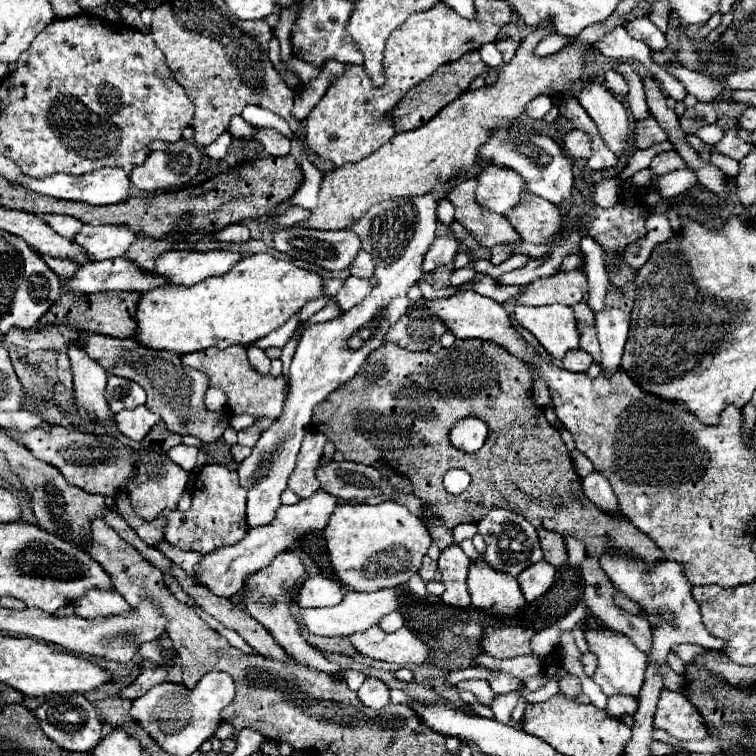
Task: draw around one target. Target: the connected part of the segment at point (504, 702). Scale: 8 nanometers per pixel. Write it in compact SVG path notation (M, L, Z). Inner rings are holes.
M510 692L510 694L502 694L502 696L498 696L498 698L494 700L494 704L492 704L492 712L494 712L494 716L496 716L498 722L502 722L502 724L510 724L510 726L514 726L514 728L520 728L520 720L516 722L516 720L512 718L514 696L520 696L520 692Z

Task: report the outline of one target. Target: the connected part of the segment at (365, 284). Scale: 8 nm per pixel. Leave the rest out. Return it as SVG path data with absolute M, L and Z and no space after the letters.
M348 276L346 284L340 288L340 292L334 296L334 300L338 302L338 306L346 312L354 306L358 306L372 290L374 286L370 284L370 280L366 278L358 278L358 276Z

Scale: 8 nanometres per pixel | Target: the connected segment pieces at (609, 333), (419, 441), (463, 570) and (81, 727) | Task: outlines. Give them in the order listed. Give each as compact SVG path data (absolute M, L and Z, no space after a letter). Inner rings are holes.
M606 306L598 314L594 314L594 320L596 320L596 332L602 348L602 368L608 374L612 374L620 366L624 354L630 318L624 310Z
M478 338L456 340L448 350L442 348L438 354L408 352L396 344L382 344L366 358L362 370L346 382L346 386L340 386L326 402L314 408L312 428L324 432L334 442L336 450L344 454L344 460L360 464L374 464L380 460L390 462L390 466L412 480L414 494L418 494L432 512L428 516L442 518L446 528L454 528L462 522L478 522L492 506L500 506L522 514L536 528L558 532L562 538L574 536L582 540L586 544L586 554L594 558L614 550L614 554L632 556L646 566L656 566L656 562L666 560L662 550L658 550L658 546L654 546L654 542L624 514L598 510L598 506L584 496L582 478L574 470L570 452L560 438L560 432L552 428L544 410L534 402L532 384L530 368L508 350L502 350L502 346L494 346L494 342L480 342ZM470 416L488 424L488 440L476 454L468 454L450 442L452 426L460 418ZM450 468L464 468L472 476L466 494L452 496L444 490L442 476Z
M458 544L448 546L446 550L440 552L438 568L442 572L442 584L446 588L442 594L442 602L458 608L470 604L470 594L466 590L468 566L470 566L470 558L464 554L464 550Z
M66 694L54 696L46 704L42 704L36 712L36 718L44 730L44 734L54 740L64 750L72 752L92 752L102 738L102 724L98 720L96 708L82 694Z

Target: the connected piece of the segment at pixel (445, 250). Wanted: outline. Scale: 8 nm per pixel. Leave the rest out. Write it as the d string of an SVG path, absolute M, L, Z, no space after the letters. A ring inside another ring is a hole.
M442 236L434 240L434 246L430 246L430 250L426 252L426 258L422 260L422 270L424 272L432 272L438 266L446 266L454 260L456 252L458 252L458 240L454 236Z

